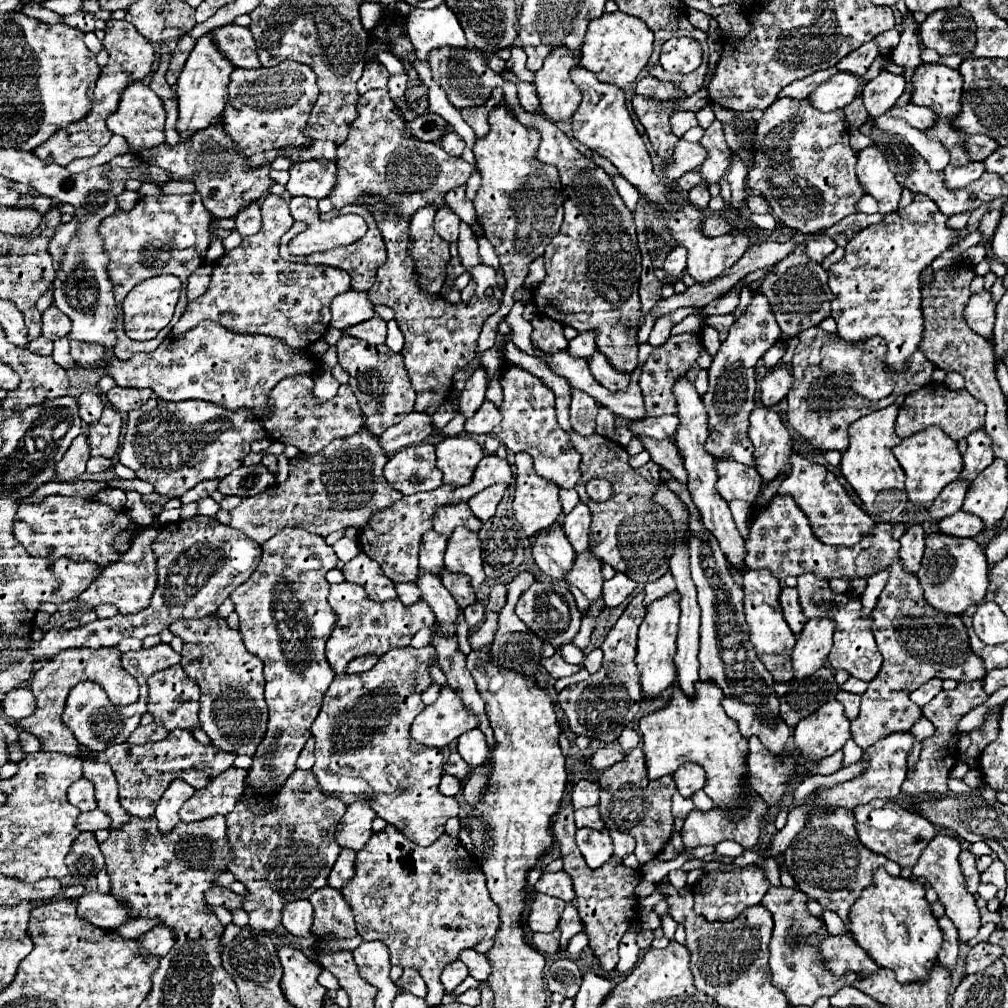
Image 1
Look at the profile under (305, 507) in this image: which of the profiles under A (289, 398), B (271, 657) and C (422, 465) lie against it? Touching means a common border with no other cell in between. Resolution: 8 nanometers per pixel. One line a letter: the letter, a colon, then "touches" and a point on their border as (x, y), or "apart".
A: touches (333, 440)
B: touches (295, 527)
C: touches (387, 479)

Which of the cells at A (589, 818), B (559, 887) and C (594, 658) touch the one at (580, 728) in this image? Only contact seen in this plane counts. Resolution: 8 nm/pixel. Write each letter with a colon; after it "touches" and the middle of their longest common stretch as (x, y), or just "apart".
A: apart
B: apart
C: touches (601, 661)

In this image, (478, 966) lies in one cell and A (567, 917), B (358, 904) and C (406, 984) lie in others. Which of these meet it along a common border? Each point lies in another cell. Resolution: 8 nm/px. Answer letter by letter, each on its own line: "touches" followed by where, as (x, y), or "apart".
A: apart
B: touches (462, 951)
C: apart

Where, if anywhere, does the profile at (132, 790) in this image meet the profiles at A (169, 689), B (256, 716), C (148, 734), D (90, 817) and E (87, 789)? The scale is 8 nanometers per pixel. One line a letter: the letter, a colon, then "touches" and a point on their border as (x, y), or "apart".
A: touches (181, 728)
B: touches (223, 749)
C: touches (149, 742)
D: apart
E: apart

